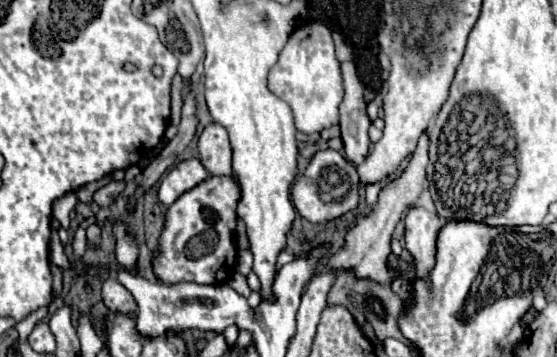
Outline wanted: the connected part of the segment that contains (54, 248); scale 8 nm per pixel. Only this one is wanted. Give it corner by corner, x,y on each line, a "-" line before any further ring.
51,227
51,236
50,236
50,260
56,264
56,266
60,266
60,268
64,268
64,270
74,270
74,264
66,258
66,254
64,254
64,248
62,248
62,242
59,238
59,235
55,229

